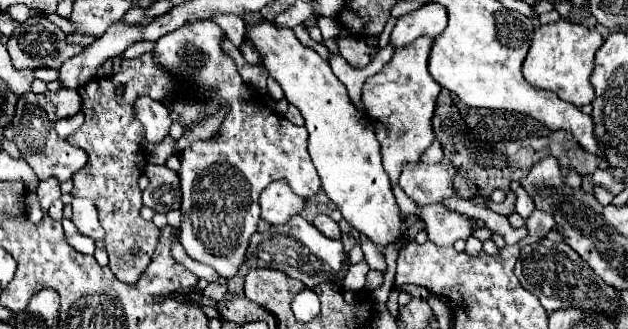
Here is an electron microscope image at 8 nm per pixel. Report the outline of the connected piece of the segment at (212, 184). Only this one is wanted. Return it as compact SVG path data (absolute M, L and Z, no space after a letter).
M196 21L192 25L184 25L178 31L172 31L156 41L152 49L152 57L156 67L164 69L172 79L178 83L186 83L194 91L192 97L174 97L168 101L170 119L174 123L180 123L184 131L192 131L196 125L204 123L212 115L220 111L220 107L228 107L228 113L224 121L220 123L220 129L216 135L212 135L208 141L196 141L190 143L180 153L180 191L182 191L182 225L180 225L180 241L186 249L186 253L216 269L218 275L230 279L236 275L240 265L244 263L244 253L248 247L250 235L258 229L260 221L260 193L270 185L272 181L286 179L288 185L304 199L312 197L320 189L320 177L310 161L308 155L308 131L304 127L292 124L285 117L278 117L274 111L266 107L262 97L254 97L252 89L244 83L240 77L236 63L230 55L224 53L222 43L226 39L226 33L216 21Z

